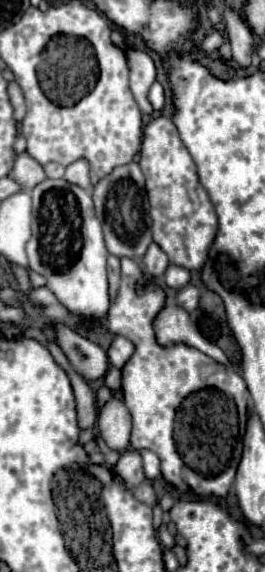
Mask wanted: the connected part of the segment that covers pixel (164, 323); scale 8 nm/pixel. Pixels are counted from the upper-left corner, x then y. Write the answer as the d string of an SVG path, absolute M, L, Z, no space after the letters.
M166 306L154 320L154 330L156 330L158 344L162 346L184 342L210 356L216 356L218 350L221 350L216 343L209 341L196 328L190 326L188 312L178 306Z

